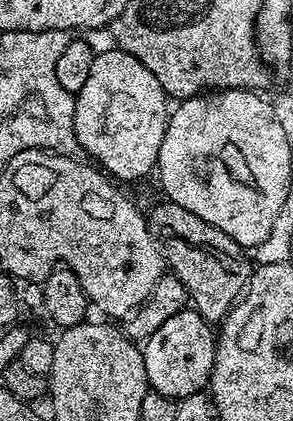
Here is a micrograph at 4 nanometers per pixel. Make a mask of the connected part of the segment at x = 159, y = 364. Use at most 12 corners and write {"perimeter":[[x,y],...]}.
{"perimeter":[[194,308],[142,346],[147,384],[172,399],[208,388],[216,330]]}

